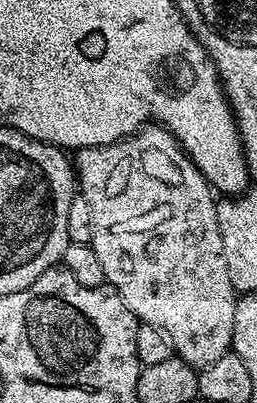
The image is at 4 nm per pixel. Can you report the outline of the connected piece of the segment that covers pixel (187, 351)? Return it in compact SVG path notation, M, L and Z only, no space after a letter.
M144 126L139 131L105 146L80 148L73 156L73 172L77 177L78 191L89 202L89 210L93 213L93 238L91 248L97 254L101 267L105 269L105 281L114 288L115 293L123 299L125 306L133 310L133 314L142 323L161 330L169 338L174 355L198 370L217 362L217 358L225 355L231 346L233 338L233 314L237 293L233 282L229 282L229 266L225 266L225 250L221 246L221 234L217 230L217 200L213 189L201 174L199 166L191 161L191 157L179 145L172 132L158 126Z

